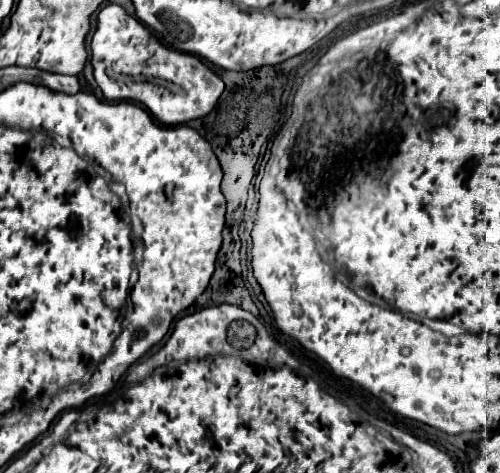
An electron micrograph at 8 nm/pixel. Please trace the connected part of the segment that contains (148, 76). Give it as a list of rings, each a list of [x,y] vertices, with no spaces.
[[[108,5],[98,15],[98,29],[92,37],[92,65],[94,79],[106,99],[142,103],[162,125],[180,125],[208,115],[224,91],[224,81],[212,73],[196,55],[164,47],[140,21],[130,17],[120,5]]]

